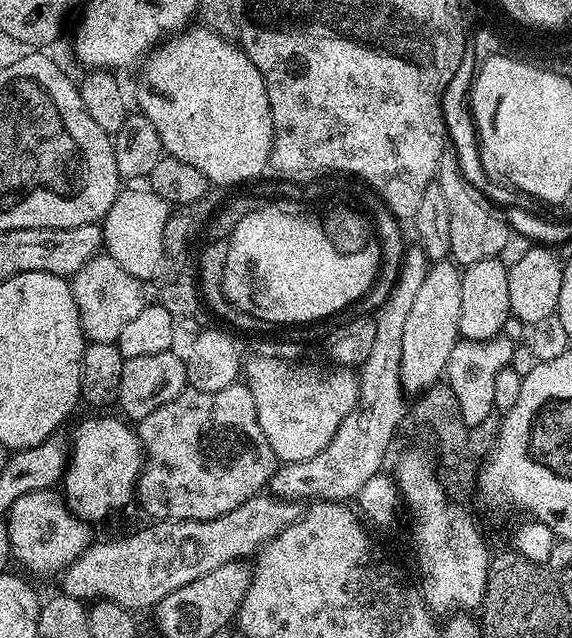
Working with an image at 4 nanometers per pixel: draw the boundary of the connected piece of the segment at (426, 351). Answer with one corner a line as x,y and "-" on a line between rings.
448,259
439,260
429,266
427,277
413,302
413,310
406,318
402,329
402,363
400,364
400,383
407,394
416,395
424,392
429,386
435,384
447,370
450,351
459,340
458,320
461,315
462,291
461,272
459,268

